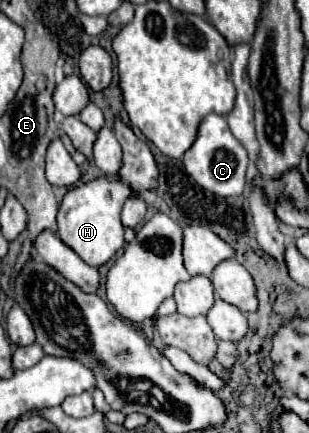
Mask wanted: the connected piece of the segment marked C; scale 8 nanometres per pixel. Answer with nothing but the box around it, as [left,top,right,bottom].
[182,113,248,197]

